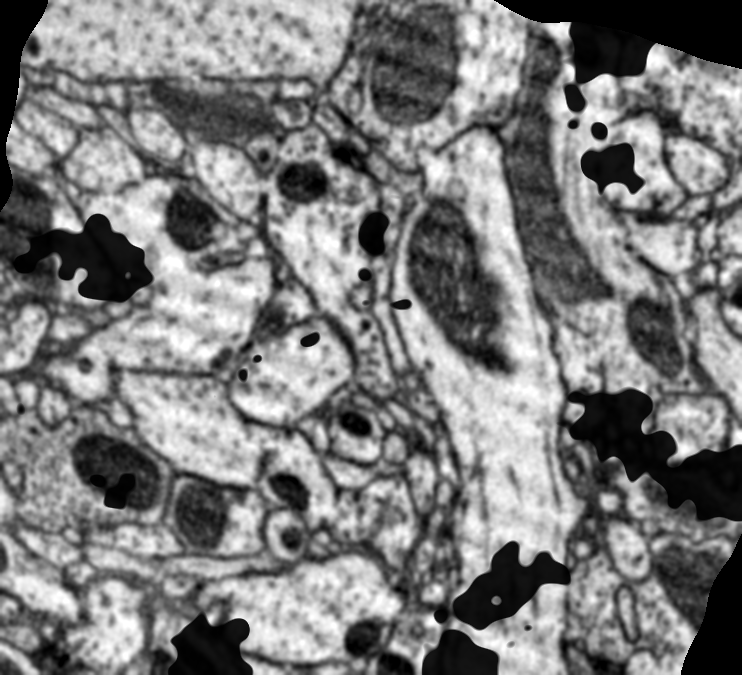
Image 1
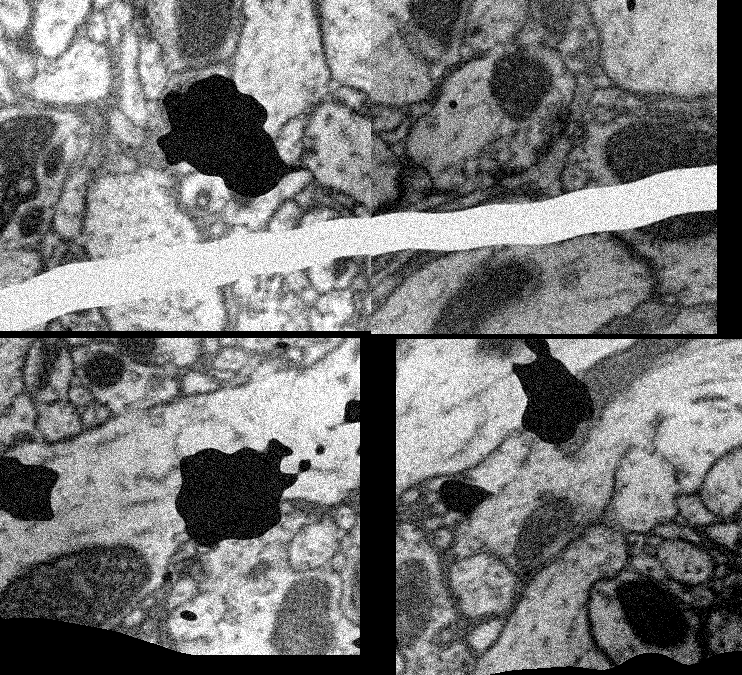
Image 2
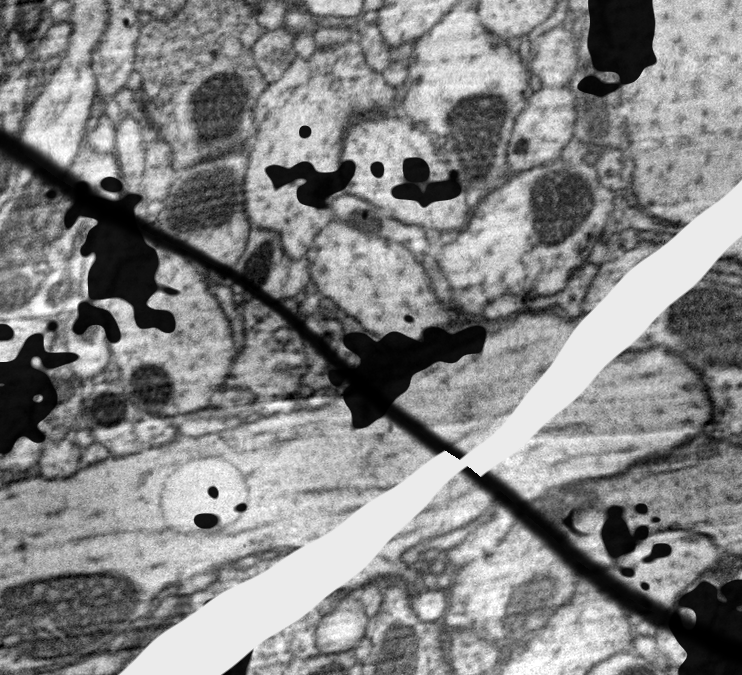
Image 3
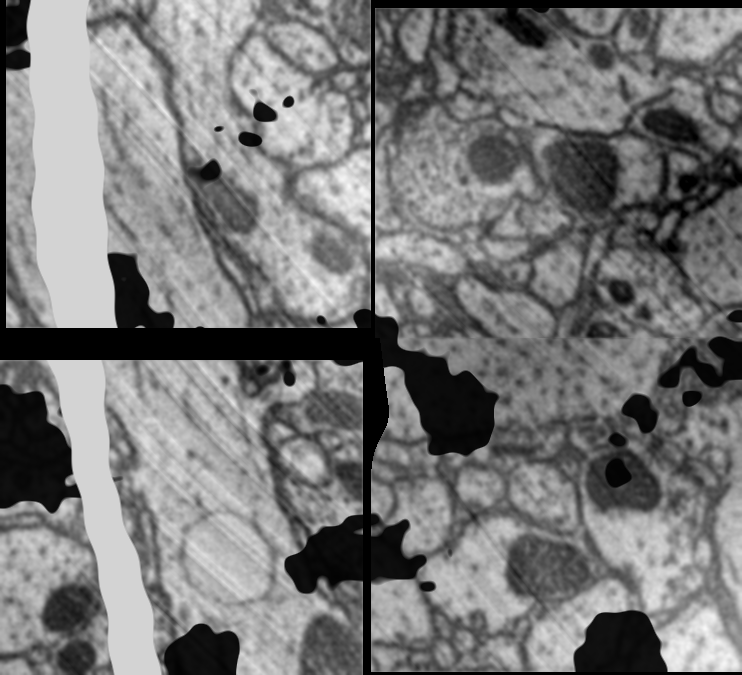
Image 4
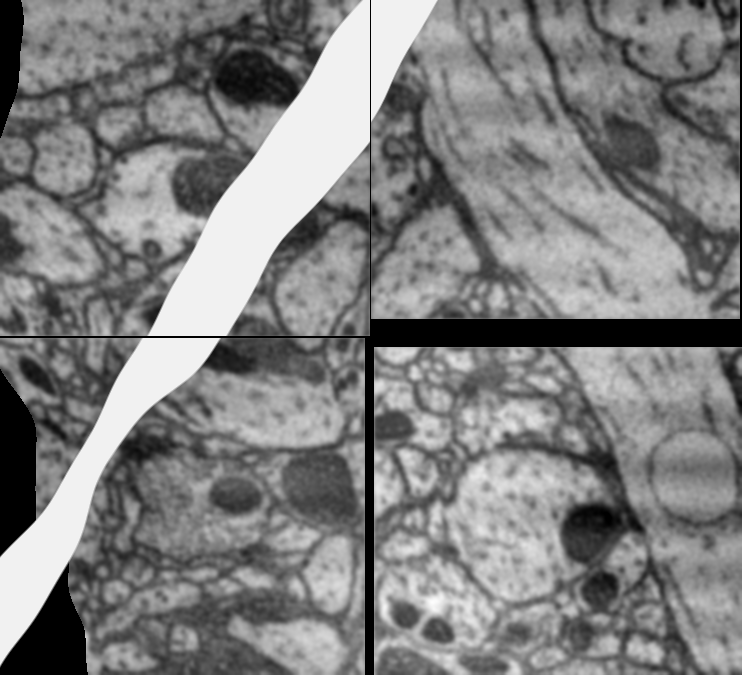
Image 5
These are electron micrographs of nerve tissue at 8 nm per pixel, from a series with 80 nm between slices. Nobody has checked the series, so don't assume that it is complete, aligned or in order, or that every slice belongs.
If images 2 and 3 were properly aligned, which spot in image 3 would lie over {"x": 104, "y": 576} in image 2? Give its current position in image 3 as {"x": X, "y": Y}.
{"x": 82, "y": 604}

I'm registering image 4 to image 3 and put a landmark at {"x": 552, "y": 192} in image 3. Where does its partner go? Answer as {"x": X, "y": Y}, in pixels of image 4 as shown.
{"x": 608, "y": 498}

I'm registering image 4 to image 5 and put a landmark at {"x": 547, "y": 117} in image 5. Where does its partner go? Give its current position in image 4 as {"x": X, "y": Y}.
{"x": 168, "y": 178}

